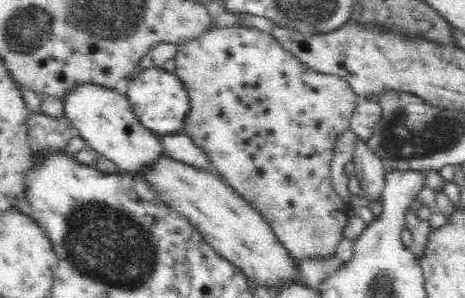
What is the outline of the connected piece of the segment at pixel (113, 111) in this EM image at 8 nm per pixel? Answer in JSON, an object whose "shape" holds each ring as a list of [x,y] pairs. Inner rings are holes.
{"shape":[[[77,82],[70,88],[64,90],[62,95],[63,115],[79,131],[79,135],[87,145],[100,153],[101,156],[108,157],[119,164],[123,172],[139,172],[140,169],[159,154],[163,153],[158,144],[157,135],[145,129],[139,120],[132,114],[131,108],[125,95],[118,93],[115,88],[91,82]]]}

